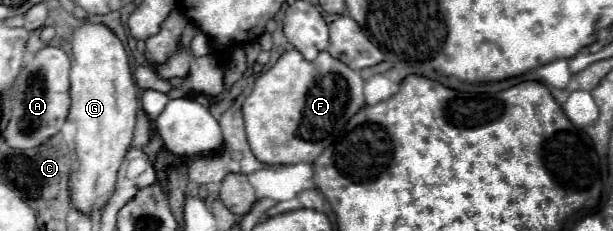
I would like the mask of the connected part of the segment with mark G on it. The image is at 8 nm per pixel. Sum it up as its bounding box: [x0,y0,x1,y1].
[68,22,140,212]

